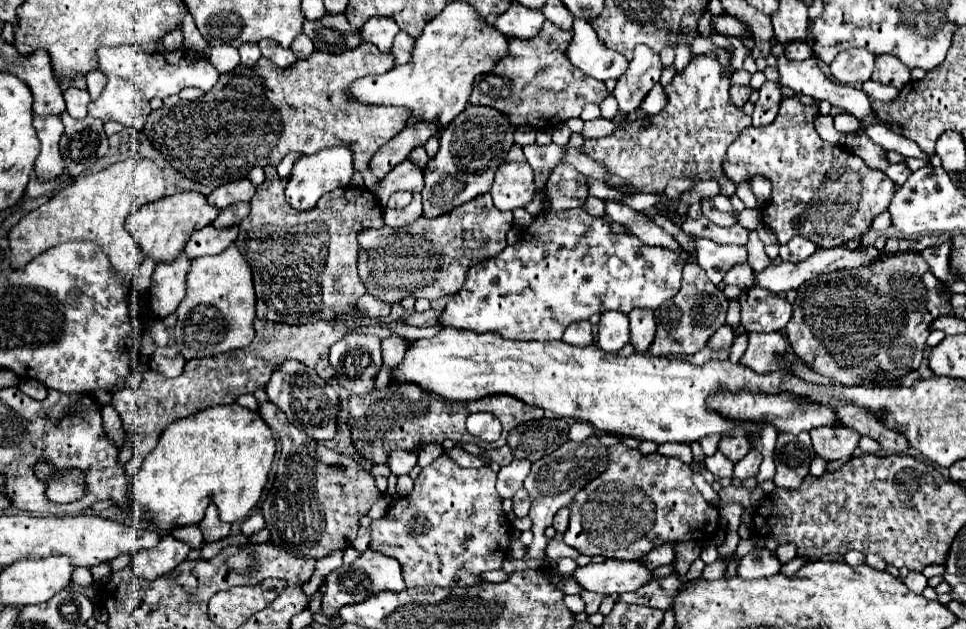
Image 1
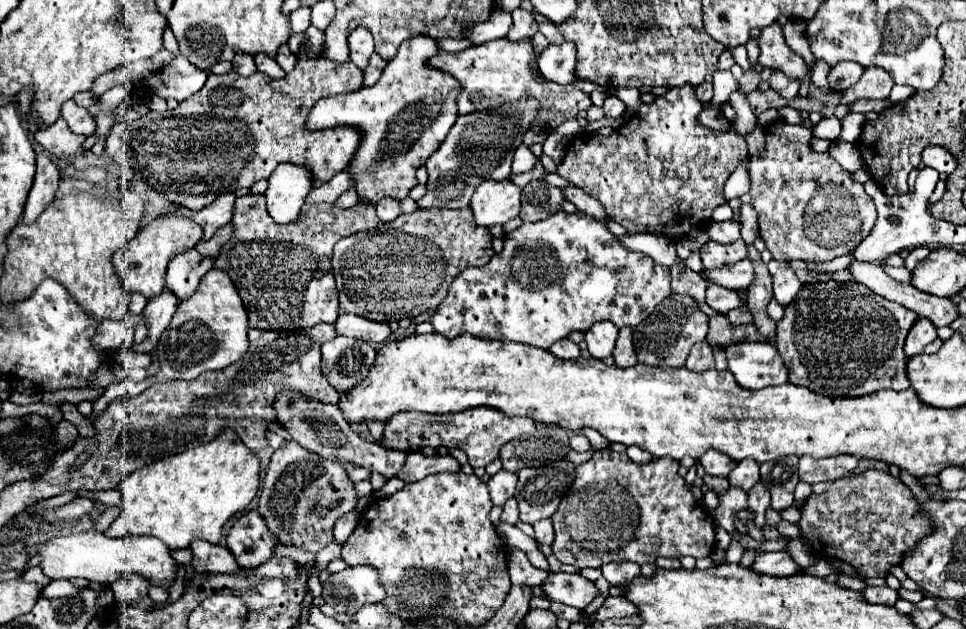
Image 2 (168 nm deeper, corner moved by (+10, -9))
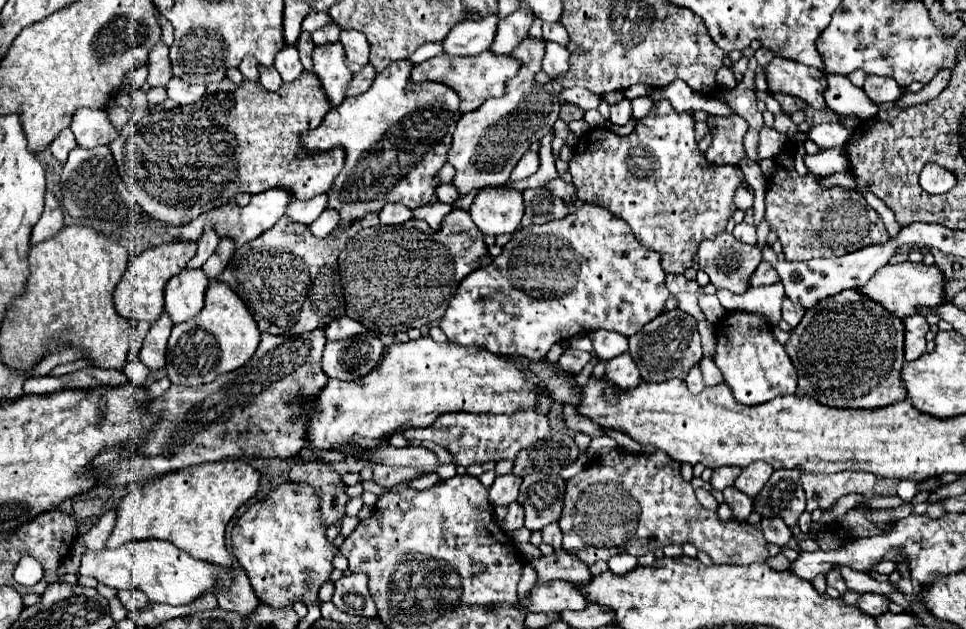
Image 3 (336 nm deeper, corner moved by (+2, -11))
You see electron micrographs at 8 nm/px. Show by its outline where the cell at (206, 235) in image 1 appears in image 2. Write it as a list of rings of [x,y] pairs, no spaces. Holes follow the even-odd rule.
[[[186,250],[186,254],[178,254],[174,260],[170,260],[168,272],[166,272],[166,286],[180,298],[188,298],[194,294],[200,278],[212,270],[214,258],[202,258],[198,250]]]

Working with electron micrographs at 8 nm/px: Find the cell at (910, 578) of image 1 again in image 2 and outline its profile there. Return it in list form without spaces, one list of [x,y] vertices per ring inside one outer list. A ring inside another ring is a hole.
[[[878,586],[878,588],[866,588],[864,590],[864,598],[866,602],[872,602],[872,604],[888,604],[888,606],[894,606],[896,600],[900,598],[898,590],[892,590],[888,586]]]

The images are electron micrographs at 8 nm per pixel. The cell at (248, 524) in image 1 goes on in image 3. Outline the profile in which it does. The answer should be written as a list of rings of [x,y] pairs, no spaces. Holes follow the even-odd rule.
[[[284,482],[238,518],[232,530],[232,552],[246,570],[260,602],[272,608],[288,608],[296,602],[310,604],[318,600],[320,586],[334,570],[332,560],[338,548],[326,538],[314,488]]]

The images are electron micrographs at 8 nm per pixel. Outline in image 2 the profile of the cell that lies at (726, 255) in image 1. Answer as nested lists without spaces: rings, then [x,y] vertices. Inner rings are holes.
[[[744,258],[742,262],[736,262],[734,266],[722,266],[718,270],[702,270],[700,276],[708,284],[744,290],[754,280],[754,268],[752,268],[752,262]]]

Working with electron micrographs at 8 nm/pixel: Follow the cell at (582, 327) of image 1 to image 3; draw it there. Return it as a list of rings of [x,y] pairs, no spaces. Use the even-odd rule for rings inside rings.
[[[566,348],[564,354],[558,360],[558,366],[566,372],[566,374],[578,374],[586,364],[590,362],[590,354],[576,350],[576,348]]]

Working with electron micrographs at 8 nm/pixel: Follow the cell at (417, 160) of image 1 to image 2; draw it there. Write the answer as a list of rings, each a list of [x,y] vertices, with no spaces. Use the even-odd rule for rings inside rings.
[[[426,36],[410,38],[400,44],[396,56],[388,62],[380,80],[374,86],[364,86],[364,88],[360,88],[356,92],[348,92],[348,94],[334,94],[312,106],[308,120],[306,120],[306,126],[310,130],[322,130],[322,128],[346,124],[346,126],[354,126],[362,132],[360,148],[352,160],[352,164],[348,166],[348,170],[354,174],[354,180],[356,180],[354,186],[356,186],[356,192],[360,198],[368,198],[370,202],[378,202],[380,198],[386,198],[386,196],[392,196],[396,200],[406,198],[410,188],[418,184],[416,170],[420,166],[424,166],[426,158],[442,144],[442,140],[444,140],[442,132],[448,132],[454,126],[454,122],[458,118],[456,98],[458,98],[460,86],[452,74],[446,74],[446,72],[430,66],[430,56],[440,54],[440,52],[442,52],[442,48],[440,48],[438,40],[434,40],[434,38],[426,38]]]

